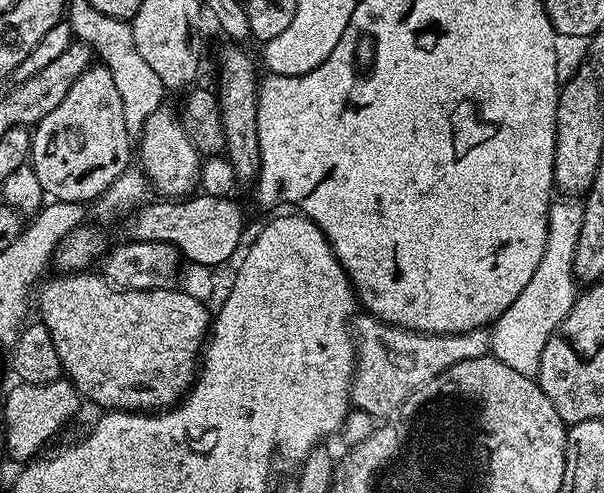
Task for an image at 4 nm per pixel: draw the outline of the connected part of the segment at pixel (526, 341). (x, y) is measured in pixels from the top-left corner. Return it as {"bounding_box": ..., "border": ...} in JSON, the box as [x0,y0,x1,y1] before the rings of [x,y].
{"bounding_box":[491,195,584,378],"border":[[[569,195],[562,196],[550,204],[547,219],[547,247],[543,247],[543,259],[539,259],[539,267],[535,267],[527,287],[519,291],[519,299],[515,299],[515,303],[511,303],[511,307],[507,307],[507,311],[503,311],[503,315],[499,315],[499,319],[491,326],[492,356],[497,357],[501,363],[507,363],[507,367],[511,367],[512,370],[519,371],[519,375],[536,378],[543,347],[547,347],[547,339],[551,339],[553,332],[561,326],[563,319],[571,311],[573,302],[579,296],[579,282],[573,276],[573,264],[575,243],[579,243],[579,231],[583,227],[584,210],[584,204]]]}

